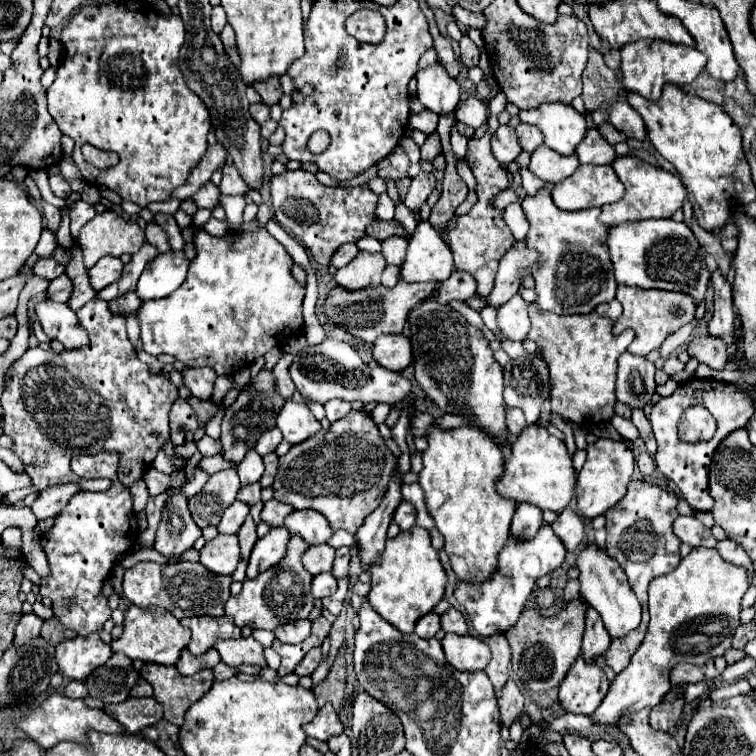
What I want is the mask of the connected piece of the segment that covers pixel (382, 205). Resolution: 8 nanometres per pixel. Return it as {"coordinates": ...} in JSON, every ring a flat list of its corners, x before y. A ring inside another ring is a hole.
{"coordinates":[[387,192,379,194,379,202,375,208,375,216,378,220,389,221,393,220,395,215,395,204,393,200,387,196]]}

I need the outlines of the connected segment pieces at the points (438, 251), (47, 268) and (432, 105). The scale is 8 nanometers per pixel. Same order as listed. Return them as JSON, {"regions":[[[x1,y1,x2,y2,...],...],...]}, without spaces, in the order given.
{"regions":[[[421,220,409,238,407,258,401,268,401,280,405,282,443,282,455,270,453,256,439,232,425,220]],[[49,258,49,260,39,260,39,262,35,264,33,272,35,272,37,276,47,278,47,280,55,280,57,276,65,274,65,266,63,266,63,264,57,264,55,260]],[[433,64,421,70,417,76,417,98,419,102,437,116,445,116,457,110,459,84,453,80,441,64]]]}

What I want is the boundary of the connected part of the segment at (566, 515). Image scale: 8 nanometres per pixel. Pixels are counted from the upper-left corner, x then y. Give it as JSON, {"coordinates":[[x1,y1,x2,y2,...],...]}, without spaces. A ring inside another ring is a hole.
{"coordinates":[[565,508,551,526,567,552,573,552,579,548,585,534,585,524,579,514,575,514,571,508]]}

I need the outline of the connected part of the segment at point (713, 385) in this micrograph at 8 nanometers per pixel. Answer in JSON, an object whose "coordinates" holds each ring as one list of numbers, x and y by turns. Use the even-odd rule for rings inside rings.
{"coordinates":[[691,378,687,382,681,382,671,396,661,398,653,406,649,420,651,420,653,432,655,432,655,438,659,444,659,450,655,454,657,470,677,484,679,494,689,502,689,506,693,510,709,512,713,508,713,498,709,496,709,486,707,486,711,456,713,456,715,448,719,446,719,440,723,440,723,436,727,436,727,432,733,432,735,428,743,428,747,424,747,420,751,418,751,412,753,412,753,404,743,398,743,392,735,384,725,384,725,382,717,382,711,378,705,378,705,380],[697,404,705,406,713,414,713,418,717,420,717,432,709,442,705,442,705,440,685,442,677,434,679,418,683,416,683,412,689,406,697,406]]}

